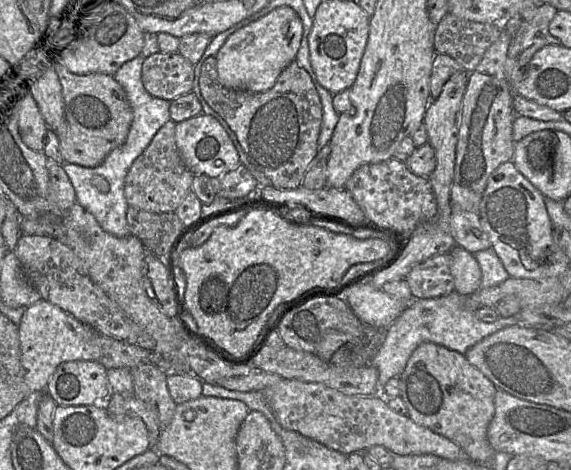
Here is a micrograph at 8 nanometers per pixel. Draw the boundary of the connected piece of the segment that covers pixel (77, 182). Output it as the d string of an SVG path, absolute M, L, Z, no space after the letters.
M139 55L125 63L113 76L124 89L133 112L133 121L123 145L112 150L105 160L96 167L83 167L64 163L76 193L76 200L86 211L91 213L107 233L116 237L130 234L127 224L127 209L124 187L126 176L135 160L145 151L158 130L170 120L170 101L152 96L142 82L142 65L144 57Z

